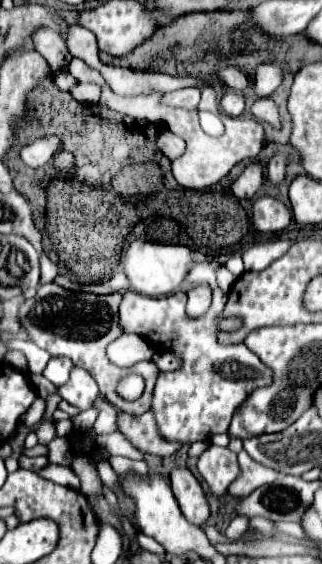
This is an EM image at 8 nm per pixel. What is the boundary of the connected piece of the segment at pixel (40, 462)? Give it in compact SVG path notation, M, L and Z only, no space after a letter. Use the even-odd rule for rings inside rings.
M21 455L21 457L19 457L19 467L23 467L23 469L31 469L31 471L37 471L37 469L45 467L47 461L49 461L47 457L25 457L25 455Z

